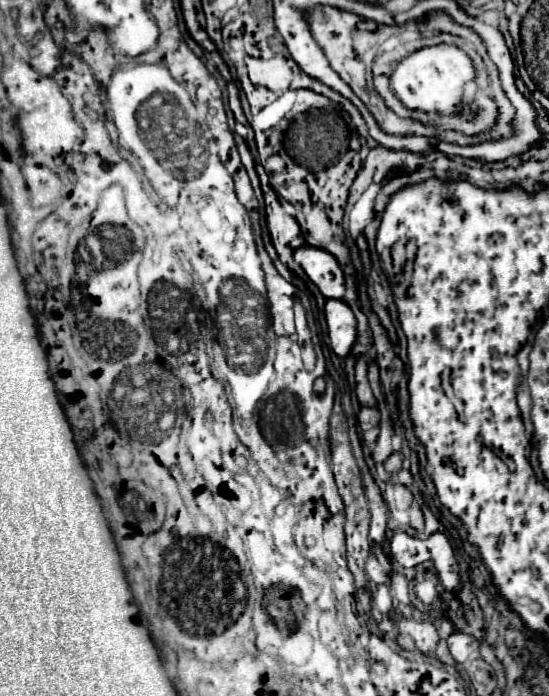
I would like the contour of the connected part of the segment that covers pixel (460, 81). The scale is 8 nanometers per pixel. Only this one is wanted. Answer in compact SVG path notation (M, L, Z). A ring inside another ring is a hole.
M445 43L425 47L399 62L391 76L391 90L403 100L407 108L423 112L443 110L451 114L453 110L459 110L459 106L467 102L465 100L467 76L463 72L475 72L470 58L463 50Z

